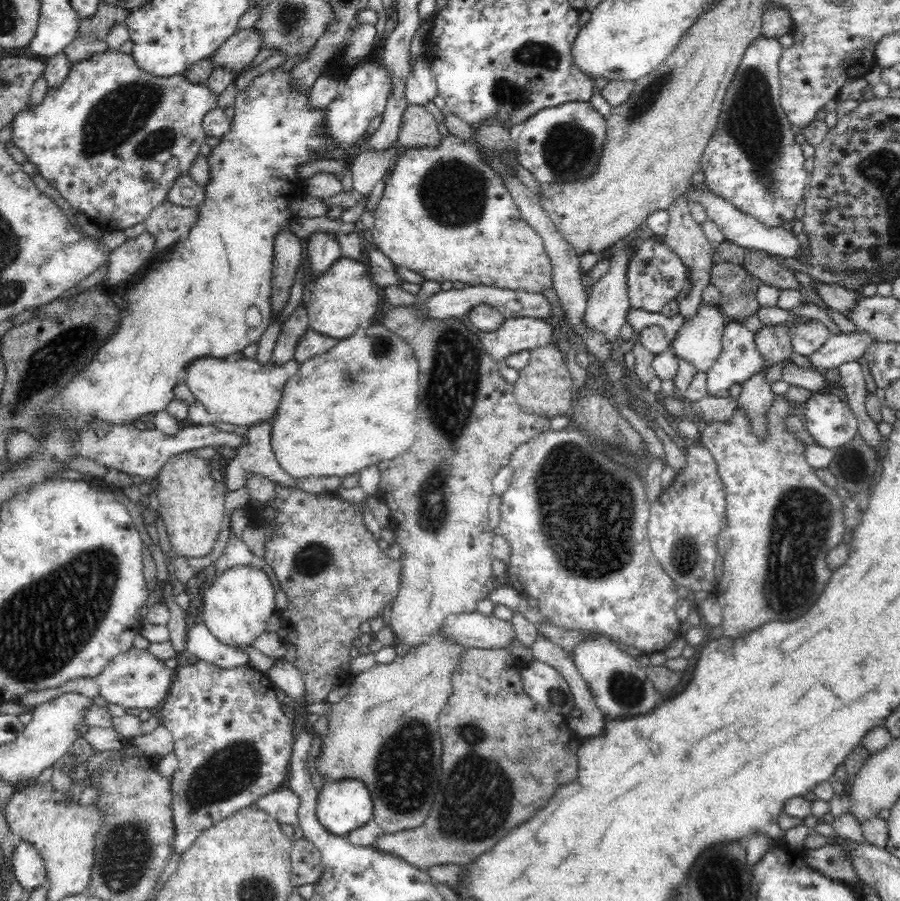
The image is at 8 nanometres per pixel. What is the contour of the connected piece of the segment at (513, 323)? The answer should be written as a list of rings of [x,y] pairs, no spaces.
[[[508,318],[496,332],[478,332],[474,330],[474,334],[478,336],[480,348],[484,348],[484,352],[488,352],[488,356],[492,360],[496,360],[498,364],[506,362],[508,356],[518,354],[522,350],[536,350],[536,348],[544,348],[548,344],[552,344],[552,330],[548,324],[544,324],[538,318]]]

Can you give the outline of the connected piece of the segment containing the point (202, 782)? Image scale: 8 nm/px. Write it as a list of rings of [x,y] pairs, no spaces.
[[[200,660],[194,666],[188,664],[178,668],[170,694],[158,712],[162,724],[174,736],[174,754],[178,758],[178,770],[172,778],[172,854],[182,856],[204,830],[220,824],[234,812],[256,804],[262,796],[286,786],[294,738],[292,724],[280,712],[276,698],[276,688],[270,684],[268,676],[252,666],[220,670]]]

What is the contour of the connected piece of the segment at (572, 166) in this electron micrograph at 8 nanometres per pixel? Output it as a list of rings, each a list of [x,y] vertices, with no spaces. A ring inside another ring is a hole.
[[[566,102],[554,108],[544,108],[526,120],[526,128],[518,138],[518,162],[532,172],[538,184],[576,184],[600,166],[600,158],[608,138],[606,118],[592,102]]]

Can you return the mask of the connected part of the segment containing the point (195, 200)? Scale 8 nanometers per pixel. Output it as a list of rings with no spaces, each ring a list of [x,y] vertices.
[[[190,172],[178,176],[166,194],[166,202],[176,208],[196,210],[204,202],[204,188],[190,176]]]

